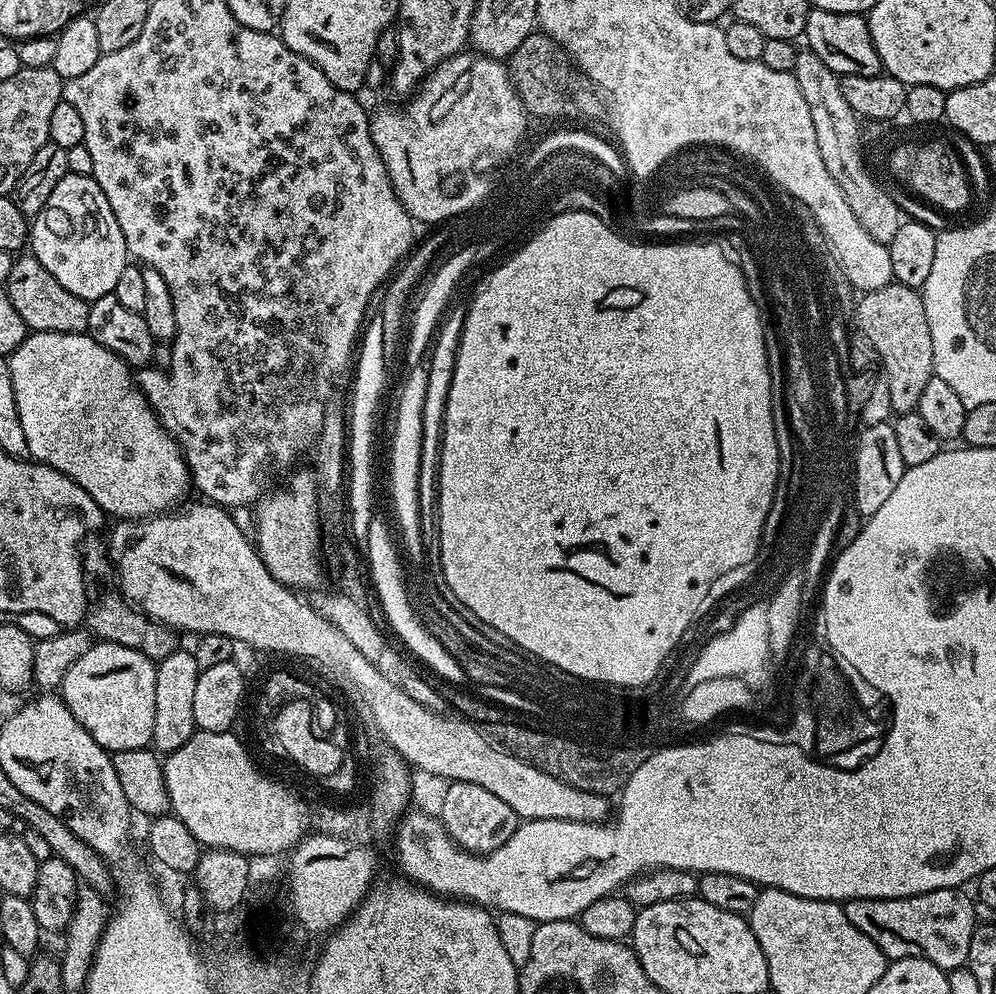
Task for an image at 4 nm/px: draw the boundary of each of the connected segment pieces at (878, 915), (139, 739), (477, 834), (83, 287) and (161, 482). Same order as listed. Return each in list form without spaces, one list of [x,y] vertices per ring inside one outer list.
[[[943,888],[910,898],[846,900],[842,907],[846,918],[850,918],[850,922],[854,922],[854,926],[866,934],[866,938],[873,940],[889,961],[926,958],[934,962],[934,966],[951,970],[967,965],[970,938],[978,926],[977,905],[969,896],[960,888]]]
[[[96,642],[66,670],[58,695],[105,752],[125,752],[152,744],[155,681],[156,664],[146,654],[130,650],[130,646]]]
[[[461,780],[449,783],[445,788],[448,789],[440,800],[438,819],[458,847],[465,848],[467,852],[487,854],[501,848],[514,834],[518,817],[506,802],[502,802],[502,798],[490,794],[490,790],[482,790],[482,786]]]
[[[71,174],[50,190],[46,206],[31,221],[30,252],[70,294],[89,302],[113,295],[122,270],[130,262],[126,238],[122,238],[118,218],[114,218],[98,182],[91,176]]]
[[[32,332],[12,351],[12,355],[7,357],[7,362],[10,366],[10,378],[14,382],[14,402],[18,406],[18,422],[22,422],[22,434],[26,434],[26,446],[31,459],[49,464],[54,470],[78,482],[78,486],[82,486],[82,490],[86,490],[86,494],[90,494],[90,498],[98,502],[104,513],[109,517],[116,516],[112,518],[143,520],[145,516],[158,516],[162,512],[175,509],[185,499],[183,496],[190,492],[190,477],[188,464],[184,461],[184,455],[180,453],[180,446],[160,425],[160,419],[152,412],[152,407],[136,387],[133,373],[122,358],[118,358],[113,352],[106,350],[106,346],[94,342],[92,336],[82,332]]]

